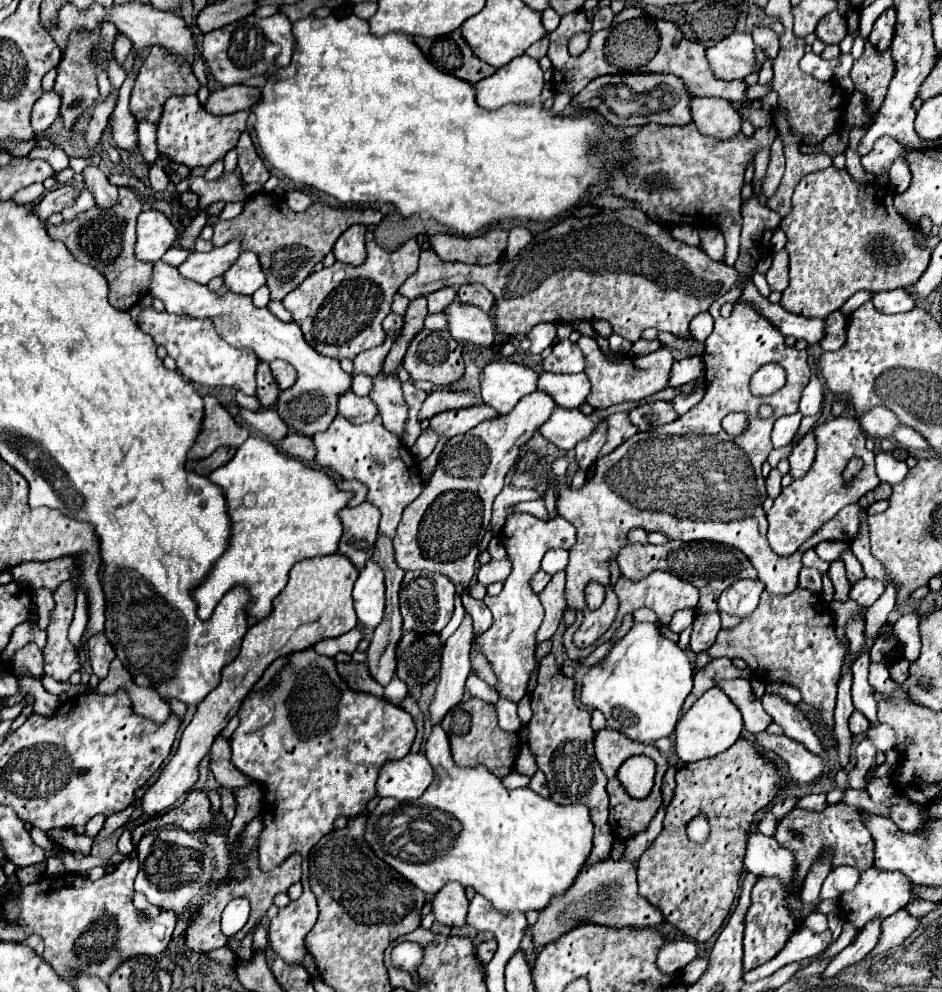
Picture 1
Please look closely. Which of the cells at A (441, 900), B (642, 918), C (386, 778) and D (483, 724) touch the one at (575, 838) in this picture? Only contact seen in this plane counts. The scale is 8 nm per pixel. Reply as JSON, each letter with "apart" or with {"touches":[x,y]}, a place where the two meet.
{"A":{"touches":[445,885]},"B":{"touches":[567,890]},"C":{"touches":[424,791]},"D":{"touches":[460,765]}}

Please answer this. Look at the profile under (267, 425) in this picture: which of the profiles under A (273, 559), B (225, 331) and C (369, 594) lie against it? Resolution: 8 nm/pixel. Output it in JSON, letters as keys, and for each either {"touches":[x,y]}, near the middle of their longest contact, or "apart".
{"A":{"touches":[268,439]},"B":{"touches":[281,418]},"C":"apart"}

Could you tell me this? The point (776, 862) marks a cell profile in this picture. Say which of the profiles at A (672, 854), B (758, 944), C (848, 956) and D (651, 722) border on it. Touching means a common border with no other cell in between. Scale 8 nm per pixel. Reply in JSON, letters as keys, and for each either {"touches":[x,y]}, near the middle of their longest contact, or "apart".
{"A":{"touches":[744,847]},"B":{"touches":[776,878]},"C":"apart","D":"apart"}

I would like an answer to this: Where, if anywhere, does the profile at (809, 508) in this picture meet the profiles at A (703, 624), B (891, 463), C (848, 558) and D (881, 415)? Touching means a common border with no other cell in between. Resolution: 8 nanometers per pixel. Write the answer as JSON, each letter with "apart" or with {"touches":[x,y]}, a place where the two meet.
{"A":"apart","B":{"touches":[874,468]},"C":"apart","D":{"touches":[862,427]}}

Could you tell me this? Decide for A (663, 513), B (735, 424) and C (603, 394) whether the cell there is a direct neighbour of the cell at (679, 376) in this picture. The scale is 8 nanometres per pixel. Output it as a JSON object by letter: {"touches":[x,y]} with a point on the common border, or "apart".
{"A":{"touches":[703,365]},"B":"apart","C":{"touches":[671,371]}}

